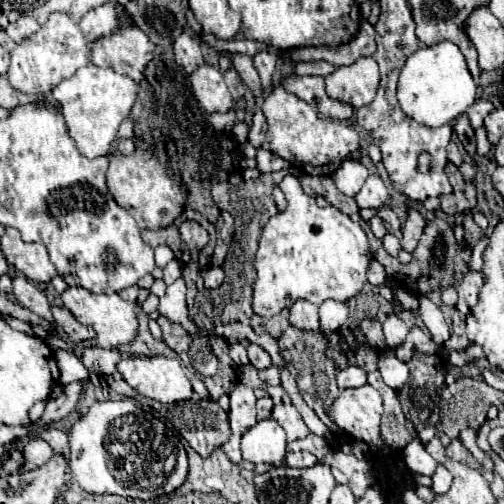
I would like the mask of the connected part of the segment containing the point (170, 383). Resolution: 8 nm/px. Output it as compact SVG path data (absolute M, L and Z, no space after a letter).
M128 357L120 361L118 371L130 387L160 403L180 403L192 397L192 383L178 359Z

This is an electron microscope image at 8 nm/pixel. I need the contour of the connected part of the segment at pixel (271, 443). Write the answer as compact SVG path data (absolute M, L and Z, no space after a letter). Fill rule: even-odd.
M274 419L258 421L242 435L242 457L252 463L282 465L286 455L286 433Z

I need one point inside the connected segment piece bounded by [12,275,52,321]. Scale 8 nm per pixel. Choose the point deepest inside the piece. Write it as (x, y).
(27, 293)

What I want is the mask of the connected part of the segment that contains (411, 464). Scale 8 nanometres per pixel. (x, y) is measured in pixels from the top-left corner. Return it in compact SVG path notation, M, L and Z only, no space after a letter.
M412 433L412 435L414 435L414 439L402 449L404 461L412 473L432 475L438 463L428 455L428 451L424 449L424 443L418 439L418 435L416 433Z

